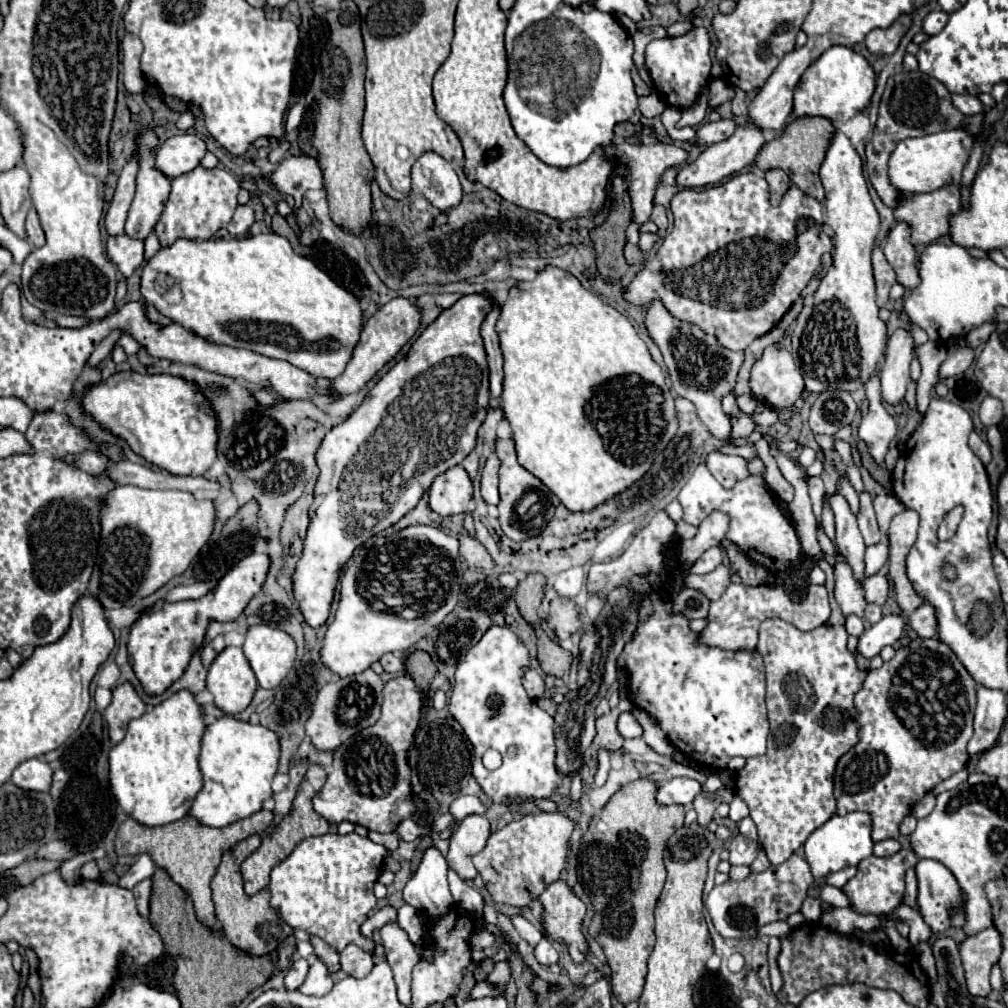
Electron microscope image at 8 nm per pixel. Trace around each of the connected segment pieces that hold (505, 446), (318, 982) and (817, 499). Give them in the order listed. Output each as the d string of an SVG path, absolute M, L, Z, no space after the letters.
M498 439L498 447L496 447L496 455L500 457L502 465L500 465L500 503L498 503L498 511L500 511L500 525L502 531L514 539L514 541L524 541L532 535L538 535L538 531L542 531L542 523L546 523L546 519L542 521L532 521L538 525L530 525L528 523L528 531L520 529L518 523L514 523L514 515L516 515L516 505L520 503L520 499L528 493L528 491L536 491L542 493L546 491L544 483L534 477L530 471L526 471L518 459L516 459L516 449L514 449L514 441L510 439Z
M314 959L310 961L310 971L308 971L308 977L304 981L304 985L300 987L300 991L304 995L324 995L332 989L332 977L328 973L328 967L320 961L320 959Z
M808 477L808 487L810 487L810 499L812 499L812 509L818 523L818 528L822 528L822 497L824 497L824 483L820 477Z

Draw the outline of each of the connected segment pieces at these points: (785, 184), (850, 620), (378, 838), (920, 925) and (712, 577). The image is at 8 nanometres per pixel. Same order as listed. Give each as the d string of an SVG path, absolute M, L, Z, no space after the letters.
M770 169L770 171L766 171L766 181L770 185L772 205L778 205L782 201L784 193L790 189L790 177L782 169Z
M848 615L844 627L846 627L846 631L848 631L850 635L862 635L862 633L864 633L864 625L862 625L862 621L860 621L856 615Z
M370 831L368 837L370 837L374 843L384 845L388 851L394 851L394 849L398 847L398 841L400 841L400 839L396 837L396 833L386 833L386 835L382 835L382 833L378 833L378 831Z
M900 905L900 907L892 913L892 917L894 917L894 919L904 919L904 921L908 921L908 925L910 925L910 943L912 943L912 945L918 945L918 943L922 943L922 941L930 941L930 937L932 937L930 927L924 923L924 919L922 919L916 911L910 909L908 905Z
M718 565L712 573L688 575L684 585L694 587L694 589L702 591L706 597L710 597L712 601L716 601L724 595L726 587L730 585L730 567L728 565Z

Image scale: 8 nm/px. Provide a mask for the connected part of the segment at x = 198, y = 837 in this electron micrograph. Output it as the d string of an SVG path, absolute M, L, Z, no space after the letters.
M262 809L260 813L254 813L252 817L246 817L244 821L236 821L232 825L226 825L224 829L202 825L200 821L196 821L190 815L182 817L180 821L162 825L162 827L140 825L134 817L128 817L118 829L116 853L118 855L148 853L154 859L154 863L158 867L164 867L170 873L170 877L190 895L190 899L194 901L198 921L204 923L206 927L214 927L218 923L218 919L216 919L216 911L214 911L210 881L212 881L212 877L214 877L214 873L220 865L224 851L232 849L238 841L242 841L250 835L264 833L268 829L268 825L272 823L272 817L274 817L272 811Z

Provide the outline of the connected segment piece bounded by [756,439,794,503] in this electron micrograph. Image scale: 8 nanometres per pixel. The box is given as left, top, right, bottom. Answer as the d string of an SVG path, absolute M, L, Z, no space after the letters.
M760 439L760 441L756 443L756 449L758 449L760 459L762 459L764 465L766 465L766 483L768 483L768 487L774 489L786 503L790 503L792 497L794 497L794 489L792 489L792 485L782 477L778 465L776 465L776 461L774 461L774 457L768 453L768 441Z

